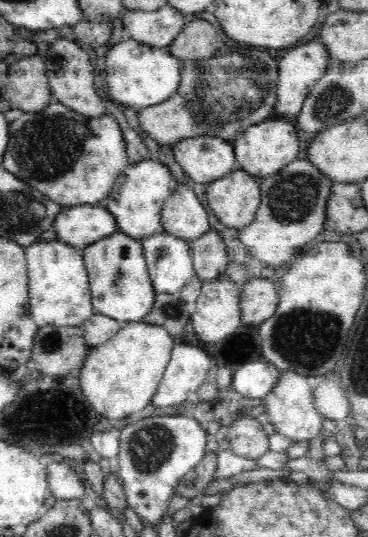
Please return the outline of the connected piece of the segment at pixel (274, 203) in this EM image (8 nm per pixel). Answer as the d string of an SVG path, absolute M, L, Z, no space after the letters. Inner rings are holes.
M296 158L281 171L258 182L261 201L256 217L239 230L238 238L252 258L276 268L294 260L324 231L327 201L335 181L324 176L310 160Z

